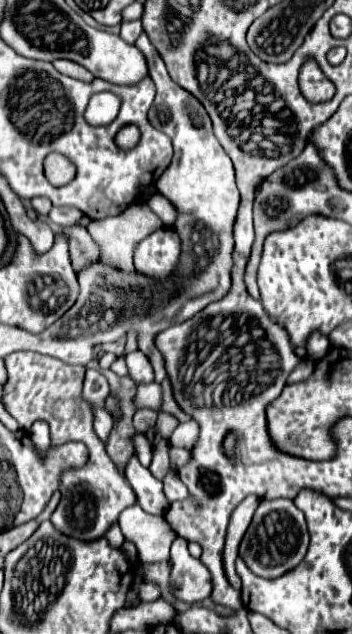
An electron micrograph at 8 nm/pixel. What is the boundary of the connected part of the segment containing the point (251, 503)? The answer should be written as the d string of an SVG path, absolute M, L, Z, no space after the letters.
M249 496L247 500L243 500L231 512L231 520L229 520L229 526L227 526L227 538L225 538L225 548L223 548L223 570L227 574L229 584L235 590L241 590L241 578L237 576L235 566L233 566L235 558L237 558L237 548L239 548L239 542L241 542L247 526L251 524L251 518L253 518L253 512L255 512L257 504L259 504L257 496Z

